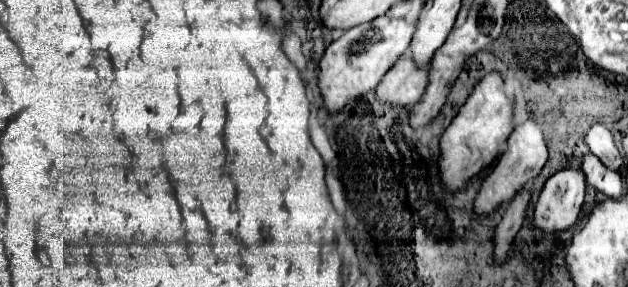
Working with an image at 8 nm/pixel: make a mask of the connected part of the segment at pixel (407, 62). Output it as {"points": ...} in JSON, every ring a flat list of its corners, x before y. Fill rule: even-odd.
{"points":[[404,55,398,63,382,77,382,83,376,87,376,97,388,107,396,105,414,105,422,99,422,93,428,83,428,69,420,69,414,61]]}

